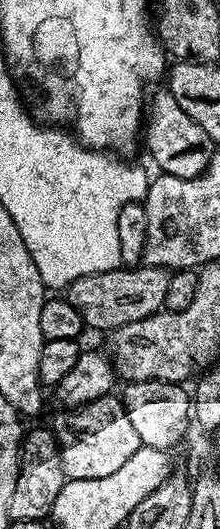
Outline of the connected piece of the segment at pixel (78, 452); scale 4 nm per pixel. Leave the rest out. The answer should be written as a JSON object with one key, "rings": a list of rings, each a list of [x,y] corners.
{"rings":[[[120,396],[95,399],[72,410],[68,416],[59,418],[55,424],[63,471],[68,479],[94,479],[114,474],[142,447],[138,432],[134,430]]]}

